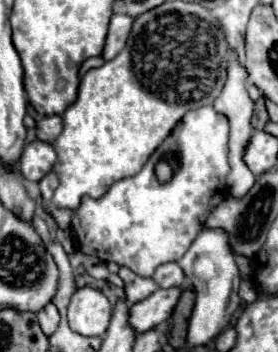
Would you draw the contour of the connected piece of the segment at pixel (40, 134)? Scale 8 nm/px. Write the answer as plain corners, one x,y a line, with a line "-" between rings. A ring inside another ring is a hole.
51,115
51,117
43,117
37,123
37,139
45,141
45,143
53,143
63,131
63,121
59,115

